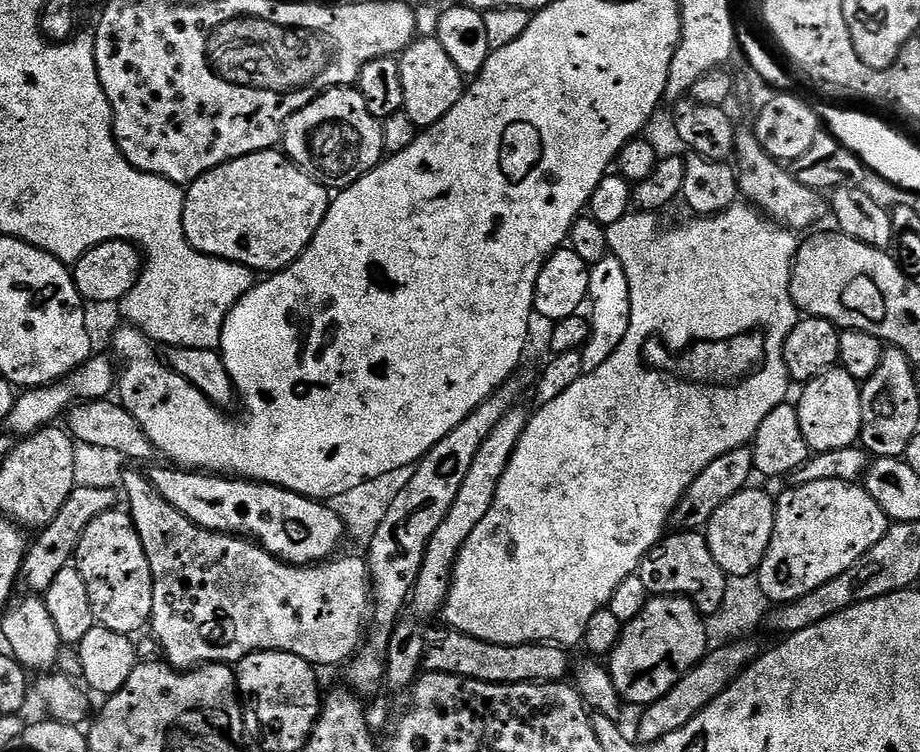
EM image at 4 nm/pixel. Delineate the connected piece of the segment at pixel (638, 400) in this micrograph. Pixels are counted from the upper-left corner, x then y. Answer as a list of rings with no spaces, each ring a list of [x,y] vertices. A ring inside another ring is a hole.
[[[747,202],[731,204],[726,211],[719,212],[716,216],[689,219],[689,224],[680,224],[677,228],[660,228],[660,224],[656,220],[659,219],[653,213],[633,210],[627,212],[622,218],[618,218],[618,222],[607,225],[606,242],[608,243],[609,253],[616,256],[619,262],[622,262],[622,267],[626,270],[626,279],[629,282],[630,328],[623,338],[622,344],[614,350],[614,354],[611,354],[610,358],[607,358],[602,366],[598,367],[598,370],[584,374],[582,378],[578,378],[578,382],[574,382],[574,386],[570,386],[570,390],[565,390],[564,393],[558,394],[558,398],[554,398],[554,402],[539,405],[535,409],[537,412],[533,411],[529,415],[526,430],[522,434],[522,438],[518,438],[518,446],[506,466],[506,474],[502,474],[502,482],[498,482],[498,494],[494,494],[494,506],[490,506],[490,510],[486,510],[486,518],[482,518],[482,522],[478,522],[478,526],[474,526],[474,534],[470,534],[470,538],[466,538],[466,542],[458,554],[456,565],[452,571],[452,583],[448,585],[448,600],[442,609],[442,616],[445,616],[448,619],[445,621],[451,627],[459,630],[459,632],[465,632],[474,638],[485,640],[491,644],[539,644],[541,642],[551,642],[561,646],[569,646],[568,644],[576,643],[579,645],[586,634],[590,618],[594,617],[594,614],[598,611],[609,607],[611,598],[614,596],[618,586],[621,586],[626,578],[639,573],[640,564],[644,561],[645,556],[660,543],[666,529],[669,527],[672,512],[683,498],[684,491],[694,482],[697,474],[702,470],[706,470],[706,466],[710,466],[710,462],[714,462],[714,458],[722,458],[722,454],[726,454],[730,450],[745,447],[755,437],[758,426],[762,426],[762,418],[766,418],[766,414],[770,414],[770,410],[774,410],[779,404],[783,404],[789,399],[788,384],[790,385],[790,377],[784,361],[784,343],[790,334],[790,330],[794,330],[798,319],[798,309],[791,298],[792,268],[798,247],[797,238],[795,240],[792,237],[795,235],[789,229],[781,228],[780,225],[769,220],[759,208]]]

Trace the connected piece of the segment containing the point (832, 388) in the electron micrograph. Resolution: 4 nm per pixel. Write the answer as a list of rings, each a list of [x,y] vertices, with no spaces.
[[[837,366],[826,374],[807,381],[804,393],[796,404],[798,422],[813,453],[826,450],[842,450],[842,446],[853,446],[859,441],[862,426],[861,385],[849,372]]]

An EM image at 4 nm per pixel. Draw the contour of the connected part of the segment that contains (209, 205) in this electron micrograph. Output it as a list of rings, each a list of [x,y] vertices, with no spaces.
[[[267,148],[211,168],[202,178],[187,185],[184,233],[190,246],[202,254],[240,264],[256,274],[271,274],[288,268],[310,246],[318,226],[326,218],[329,203],[329,189],[301,170],[283,151]]]

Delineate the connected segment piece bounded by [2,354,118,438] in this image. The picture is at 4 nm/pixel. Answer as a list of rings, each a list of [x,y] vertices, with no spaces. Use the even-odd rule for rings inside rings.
[[[93,354],[80,368],[74,369],[63,380],[56,380],[42,388],[29,388],[21,391],[12,401],[8,417],[2,421],[5,433],[16,438],[27,438],[43,428],[55,425],[56,420],[65,415],[73,406],[89,400],[106,400],[113,395],[118,384],[118,368],[115,368],[106,357]]]

